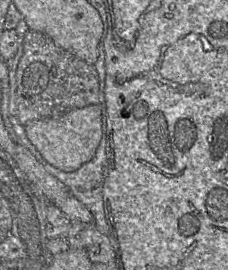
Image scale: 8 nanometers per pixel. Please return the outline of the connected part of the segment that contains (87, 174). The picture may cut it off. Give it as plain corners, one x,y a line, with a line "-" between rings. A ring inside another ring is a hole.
102,135
94,157
73,172
64,172
45,161
40,154
44,169
62,182
69,192
84,204
93,216
93,223
97,229
108,234
109,227
106,220
103,185
108,173
108,158
106,153
106,135

